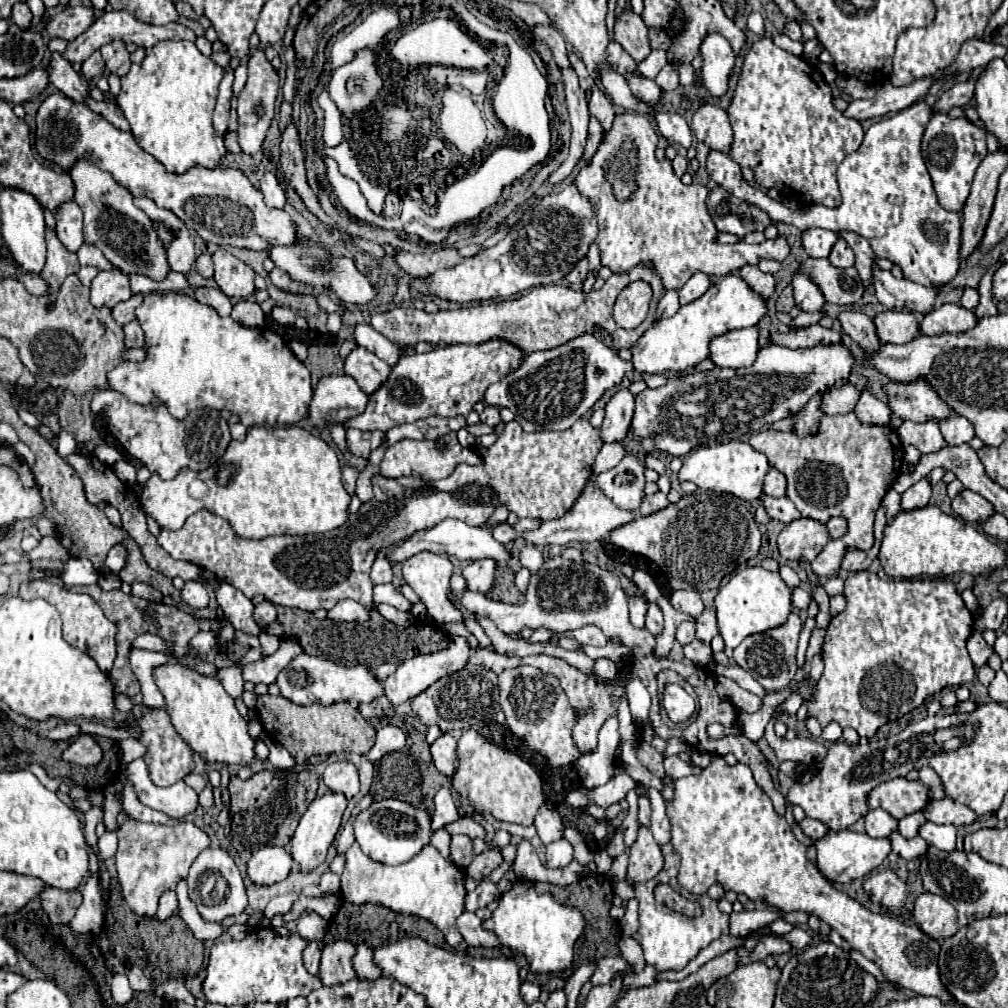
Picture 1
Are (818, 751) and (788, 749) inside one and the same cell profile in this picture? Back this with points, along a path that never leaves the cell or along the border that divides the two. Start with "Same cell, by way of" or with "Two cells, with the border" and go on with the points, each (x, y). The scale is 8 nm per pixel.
Same cell, by way of (803, 744)

